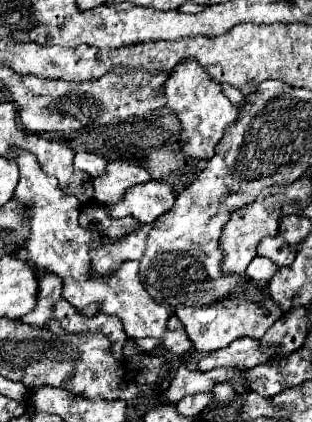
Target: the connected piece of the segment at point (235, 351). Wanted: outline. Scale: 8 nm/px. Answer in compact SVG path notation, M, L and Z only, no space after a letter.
M239 337L231 345L227 345L225 349L219 349L219 351L205 355L199 361L199 371L211 371L211 369L219 369L219 367L247 371L247 369L253 369L255 365L267 363L273 355L275 355L275 351L261 353L257 339Z

